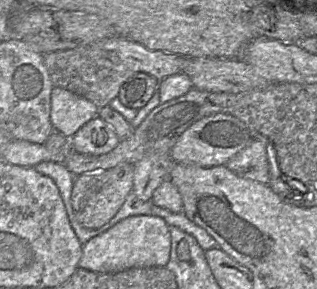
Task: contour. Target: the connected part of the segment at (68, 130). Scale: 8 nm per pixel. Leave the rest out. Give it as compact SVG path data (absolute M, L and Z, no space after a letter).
M53 87L50 122L53 128L70 139L77 130L96 117L99 108L90 100L66 89Z

